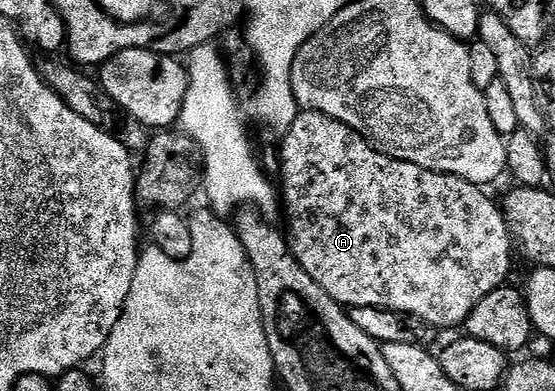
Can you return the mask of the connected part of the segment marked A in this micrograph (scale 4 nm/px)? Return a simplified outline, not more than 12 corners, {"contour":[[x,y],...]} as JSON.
{"contour":[[301,110],[288,244],[340,306],[460,327],[504,209]]}

